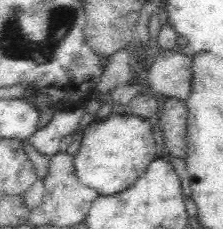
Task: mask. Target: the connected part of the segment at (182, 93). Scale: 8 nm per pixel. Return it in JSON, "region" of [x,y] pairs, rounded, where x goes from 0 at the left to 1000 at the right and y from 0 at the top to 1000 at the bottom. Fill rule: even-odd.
{"region":[[[830,214],[803,218],[722,218],[713,240],[686,262],[677,297],[664,306],[668,362],[659,371],[664,397],[709,424],[794,428],[830,441],[848,419],[865,362],[865,262],[857,245],[839,245]]]}

